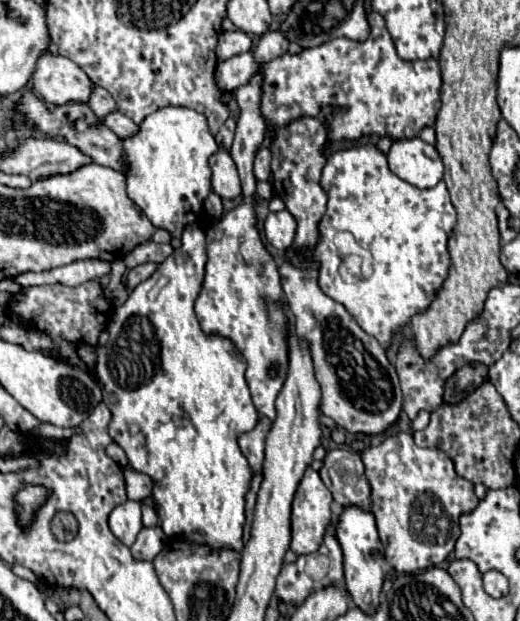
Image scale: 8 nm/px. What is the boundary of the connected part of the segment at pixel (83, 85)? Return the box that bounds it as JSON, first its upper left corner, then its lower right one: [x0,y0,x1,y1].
[33,53,93,105]

